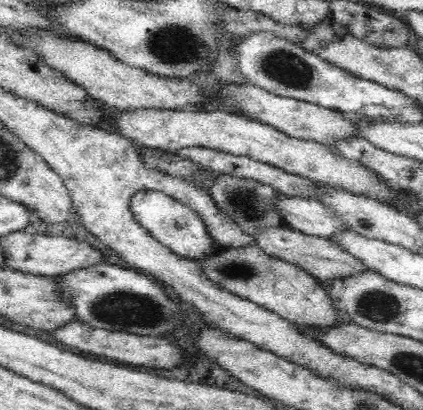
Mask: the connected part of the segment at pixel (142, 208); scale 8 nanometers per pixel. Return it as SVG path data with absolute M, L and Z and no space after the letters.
M139 189L138 192L134 192L134 196L131 196L128 205L130 205L131 215L141 228L158 240L163 247L170 248L174 255L184 260L201 264L204 260L210 260L226 250L214 239L202 214L196 208L172 198L168 192L160 192L157 189Z

